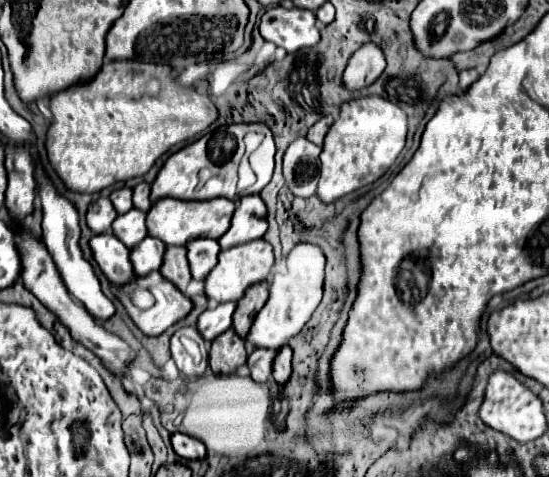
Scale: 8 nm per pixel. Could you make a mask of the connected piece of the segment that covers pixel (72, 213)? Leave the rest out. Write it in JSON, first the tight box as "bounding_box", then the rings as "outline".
{"bounding_box":[37,165,115,321],"outline":[[[37,165],[37,185],[39,185],[39,197],[43,201],[43,239],[45,245],[69,289],[69,293],[97,319],[97,321],[107,321],[115,313],[115,305],[101,293],[101,285],[93,273],[93,267],[89,261],[85,261],[81,249],[79,249],[79,215],[73,203],[69,203],[63,195],[59,195],[53,187],[53,183],[45,177],[45,171]]]}

